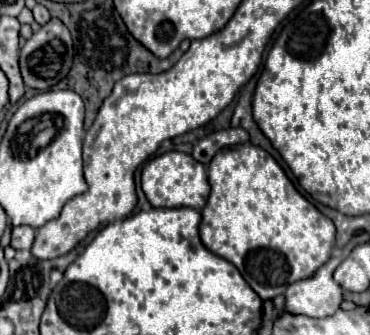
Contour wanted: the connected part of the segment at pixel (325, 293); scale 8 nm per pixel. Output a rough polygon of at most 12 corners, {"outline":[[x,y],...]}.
{"outline":[[330,258],[312,278],[288,286],[284,312],[332,316],[342,288],[332,278],[340,258]]}

